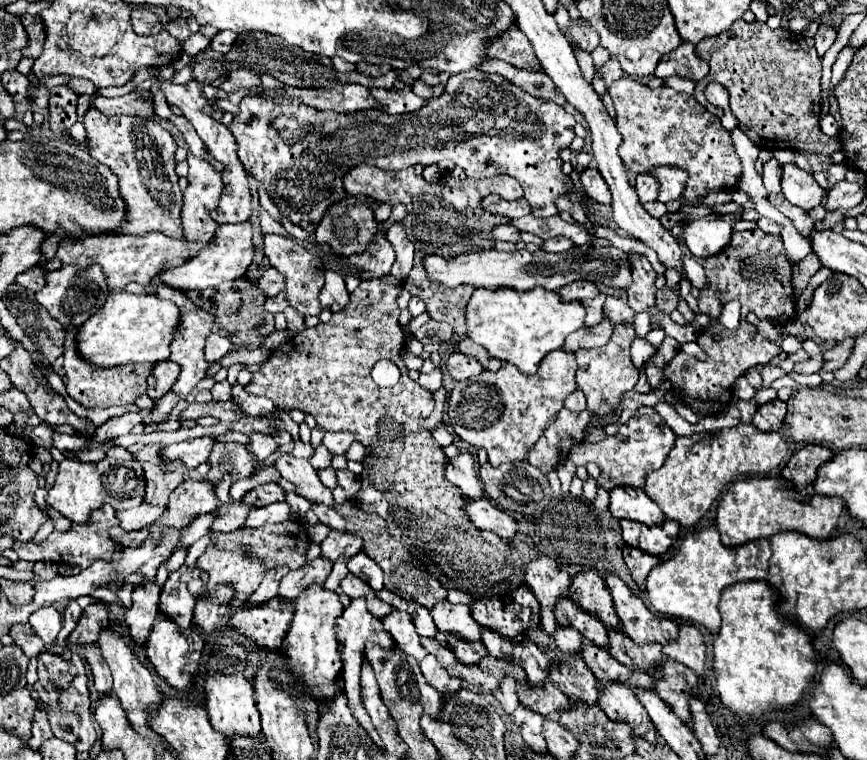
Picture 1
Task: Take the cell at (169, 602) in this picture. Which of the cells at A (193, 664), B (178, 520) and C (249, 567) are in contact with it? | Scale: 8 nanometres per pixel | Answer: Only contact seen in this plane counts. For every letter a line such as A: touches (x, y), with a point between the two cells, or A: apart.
A: touches (173, 622)
B: apart
C: touches (200, 569)

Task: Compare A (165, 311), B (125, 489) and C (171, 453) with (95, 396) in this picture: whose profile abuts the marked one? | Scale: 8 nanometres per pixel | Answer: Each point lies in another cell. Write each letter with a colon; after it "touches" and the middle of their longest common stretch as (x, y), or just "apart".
A: touches (104, 367)
B: apart
C: apart

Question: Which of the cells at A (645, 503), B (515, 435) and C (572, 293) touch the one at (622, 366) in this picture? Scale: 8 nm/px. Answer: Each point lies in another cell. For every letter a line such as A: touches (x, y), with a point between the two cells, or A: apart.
A: apart
B: touches (575, 370)
C: apart

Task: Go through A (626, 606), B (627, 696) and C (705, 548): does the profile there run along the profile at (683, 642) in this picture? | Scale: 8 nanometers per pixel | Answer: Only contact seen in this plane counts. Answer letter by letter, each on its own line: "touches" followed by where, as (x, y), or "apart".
A: touches (676, 639)
B: apart
C: touches (692, 624)

